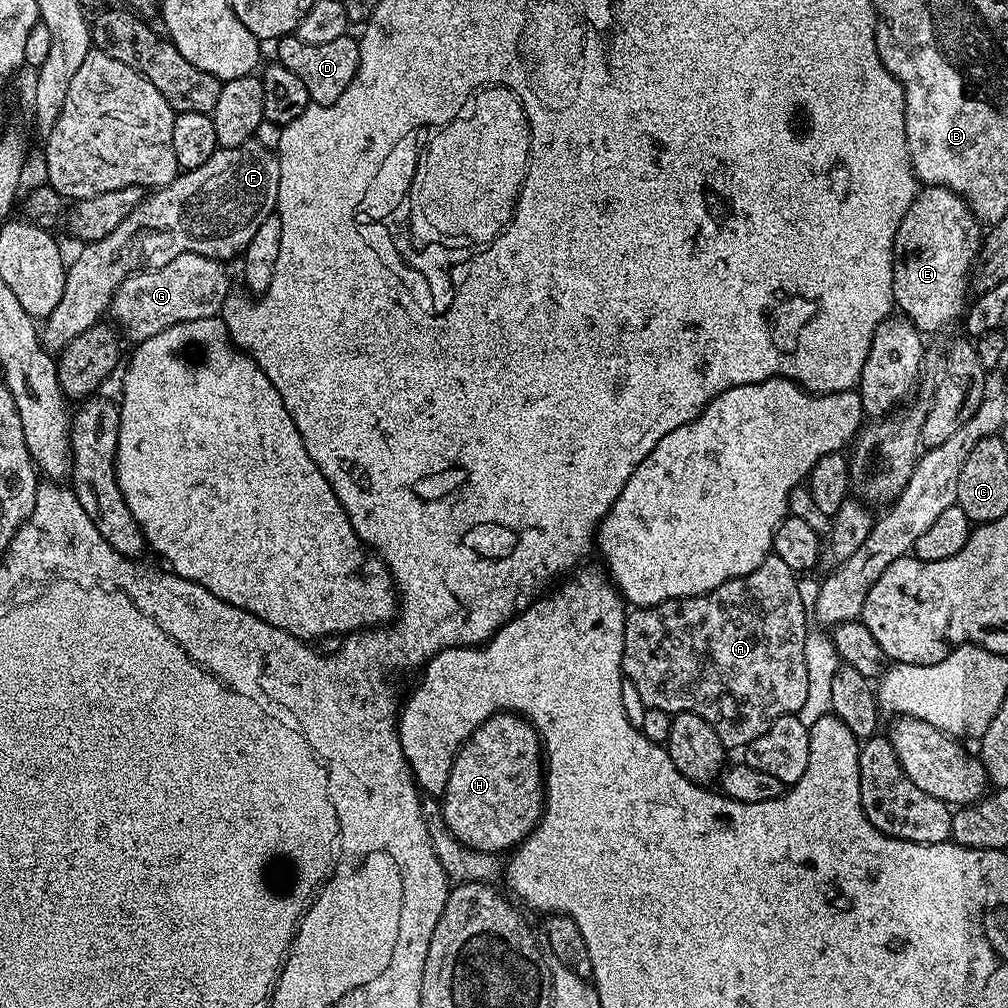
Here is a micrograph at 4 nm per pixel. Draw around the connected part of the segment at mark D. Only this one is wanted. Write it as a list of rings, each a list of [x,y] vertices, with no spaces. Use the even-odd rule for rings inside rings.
[[[293,34],[280,37],[275,41],[274,48],[276,48],[275,59],[305,84],[308,99],[313,104],[338,102],[346,86],[350,86],[350,82],[355,78],[360,65],[360,42],[351,35],[334,38],[334,42],[311,44],[302,42]]]

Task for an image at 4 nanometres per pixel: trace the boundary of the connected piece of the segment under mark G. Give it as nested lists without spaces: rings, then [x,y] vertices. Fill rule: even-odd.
[[[183,252],[178,254],[178,258],[174,258],[174,262],[166,262],[166,266],[145,268],[143,272],[136,272],[122,281],[112,296],[111,323],[119,329],[125,341],[139,342],[154,334],[162,334],[162,330],[166,330],[178,322],[194,322],[194,318],[210,318],[217,315],[230,295],[228,272],[224,268],[227,267],[221,261],[209,256]]]

